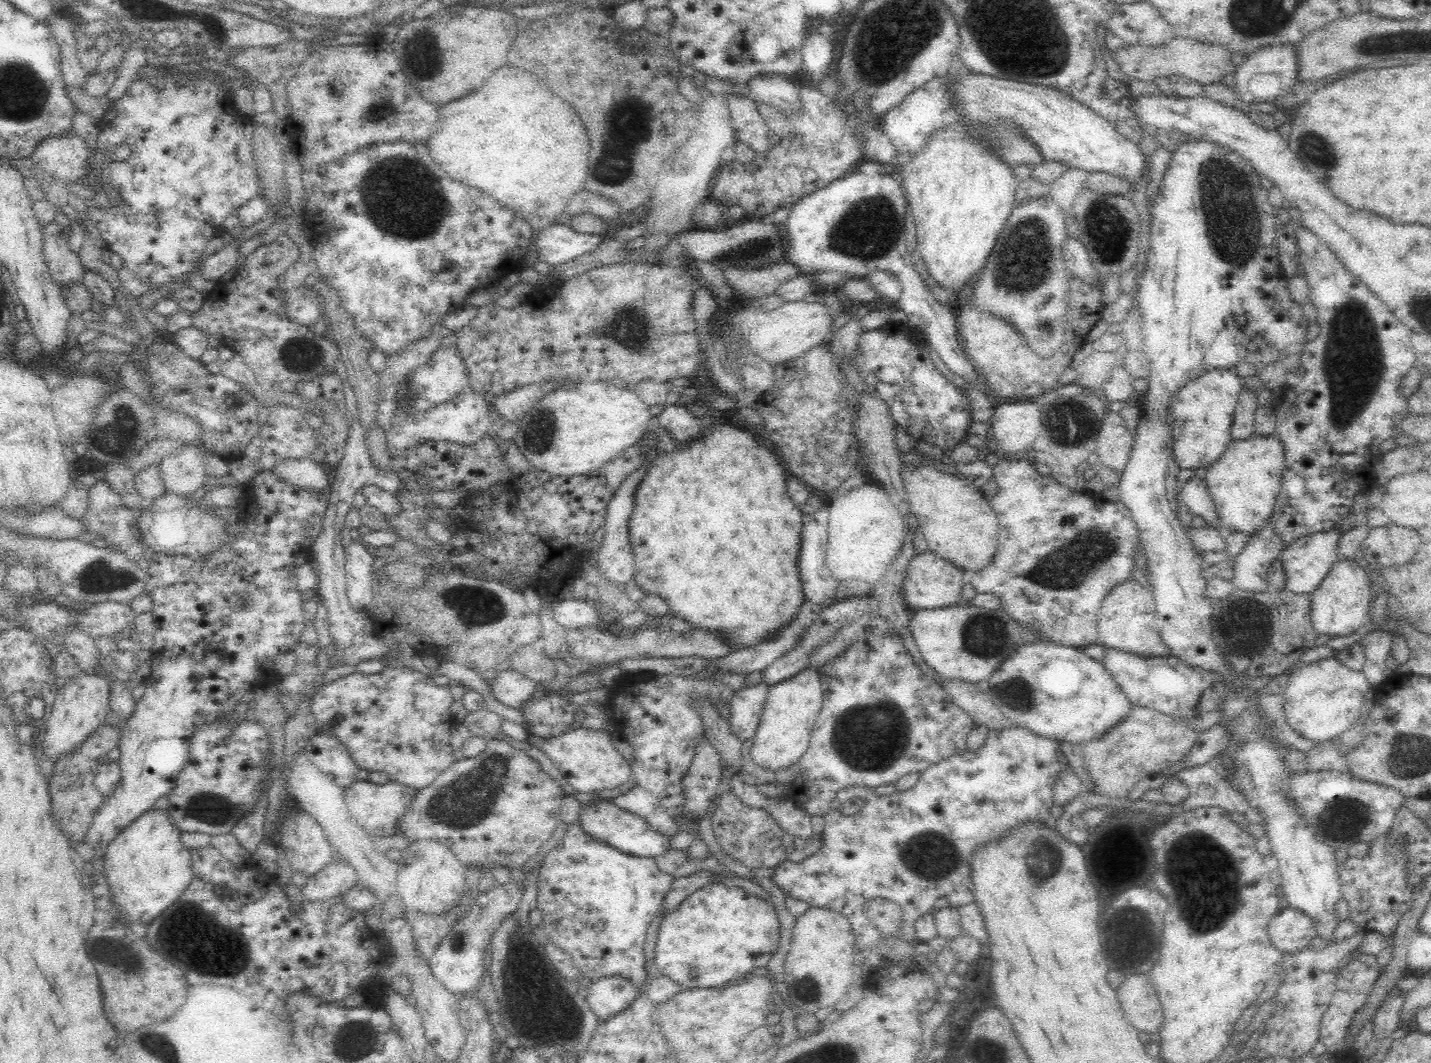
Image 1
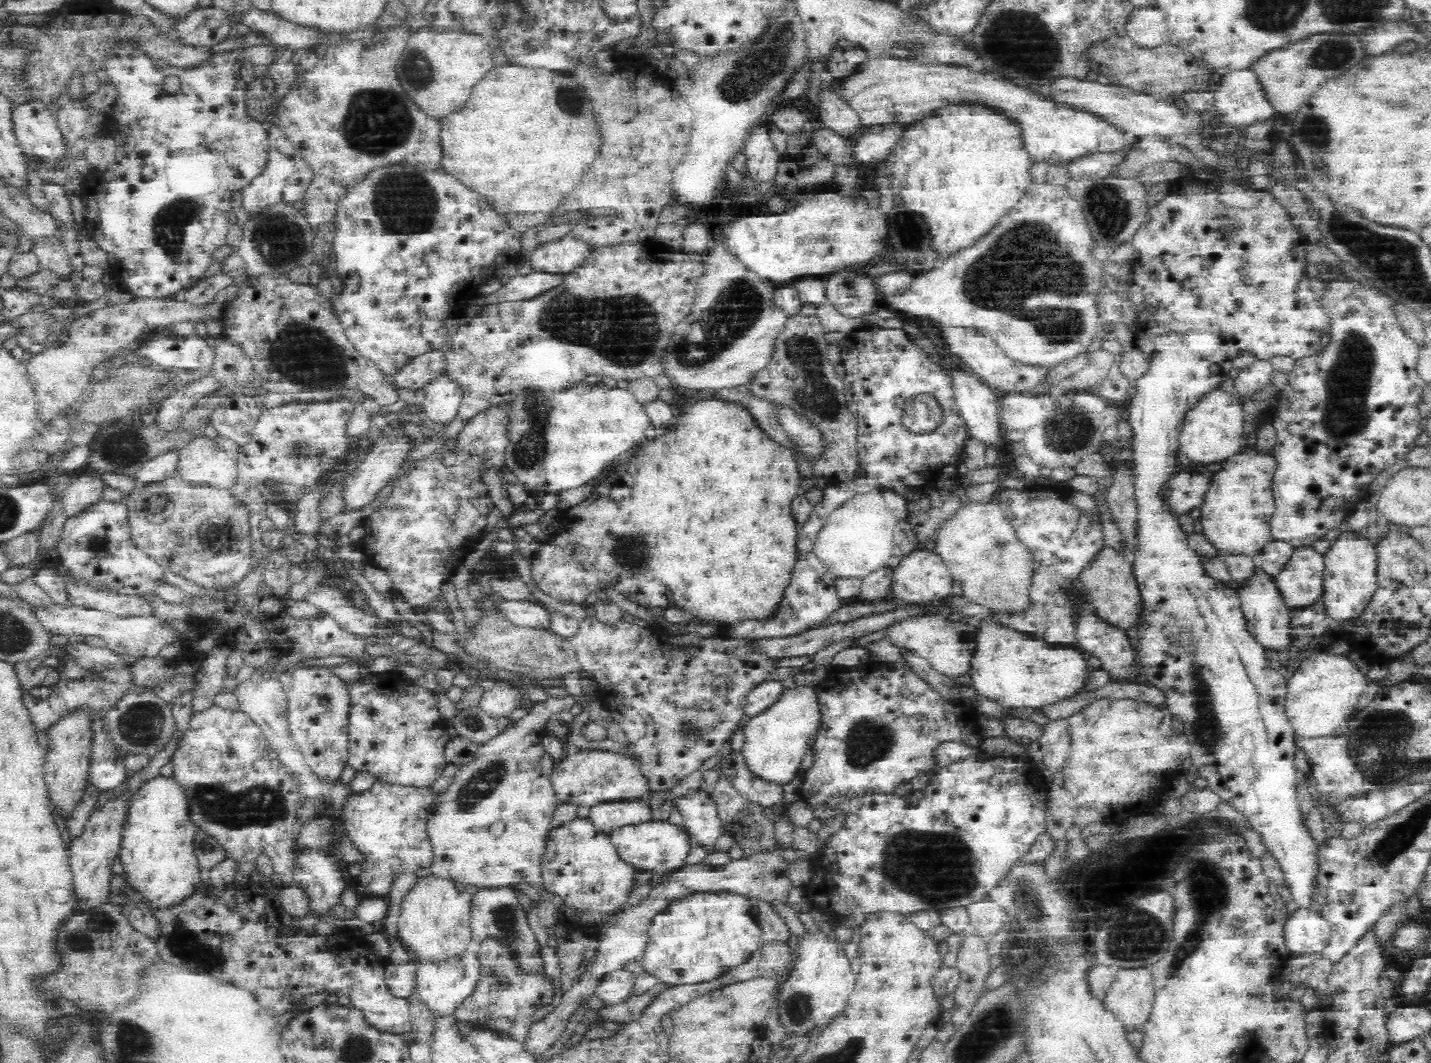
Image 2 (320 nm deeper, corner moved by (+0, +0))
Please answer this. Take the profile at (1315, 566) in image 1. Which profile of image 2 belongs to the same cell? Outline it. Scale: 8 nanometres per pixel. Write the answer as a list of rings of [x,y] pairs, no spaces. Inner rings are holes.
[[[1312,546],[1293,550],[1285,569],[1275,576],[1288,608],[1310,606],[1321,600],[1324,569],[1324,553]]]

